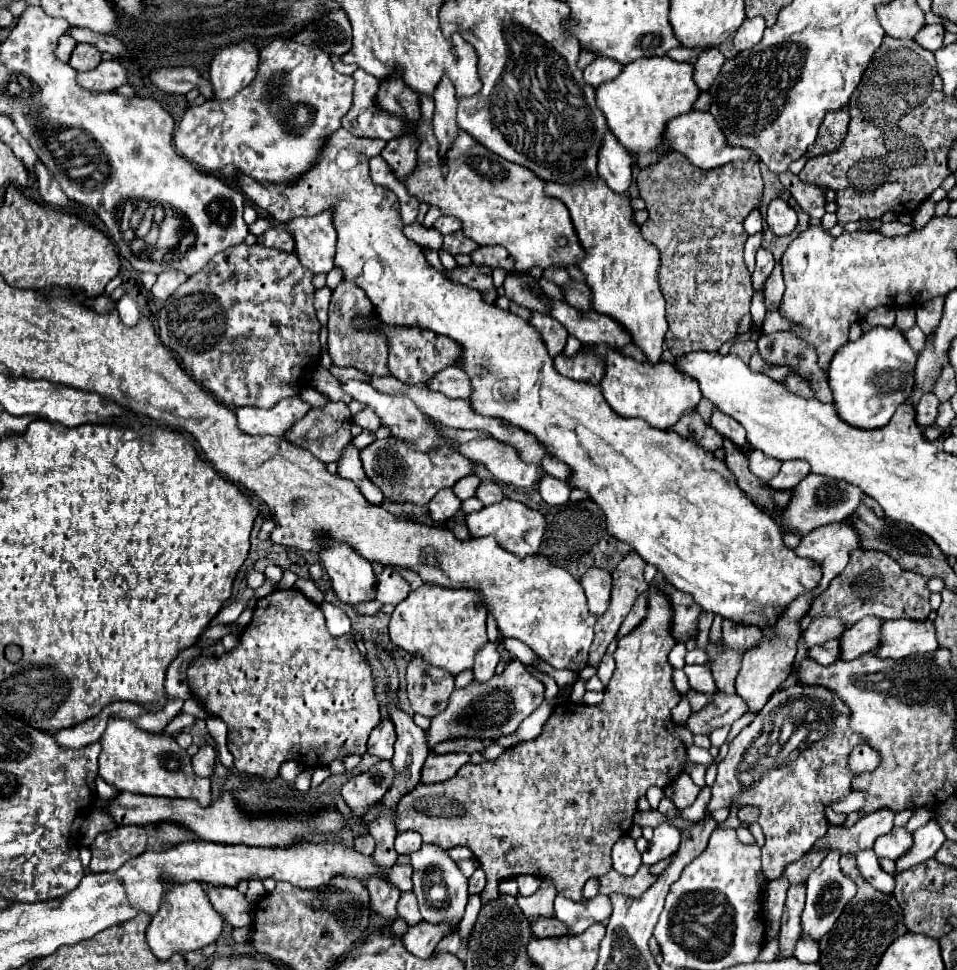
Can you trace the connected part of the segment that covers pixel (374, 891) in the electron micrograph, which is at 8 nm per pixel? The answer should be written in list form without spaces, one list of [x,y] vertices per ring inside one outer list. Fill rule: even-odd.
[[[375,876],[369,878],[365,882],[365,886],[367,886],[369,894],[371,894],[371,910],[375,914],[383,916],[385,920],[393,922],[397,918],[395,906],[397,906],[397,900],[399,900],[401,892],[397,892],[397,888],[391,886],[389,882],[385,882],[381,878],[375,878]]]

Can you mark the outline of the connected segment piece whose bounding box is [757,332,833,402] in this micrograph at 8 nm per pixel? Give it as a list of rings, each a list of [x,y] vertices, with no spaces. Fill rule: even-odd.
[[[775,332],[763,334],[757,342],[759,356],[769,366],[791,366],[797,376],[813,384],[815,398],[821,402],[833,402],[827,372],[817,364],[817,352],[811,344],[805,344],[793,332]]]

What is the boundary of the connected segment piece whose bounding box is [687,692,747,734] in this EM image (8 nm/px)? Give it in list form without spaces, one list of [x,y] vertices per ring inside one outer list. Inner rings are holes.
[[[715,692],[713,702],[707,704],[701,712],[695,712],[687,722],[687,728],[693,734],[709,734],[715,728],[721,728],[723,724],[733,724],[745,712],[747,708],[741,696],[727,696],[723,692]]]

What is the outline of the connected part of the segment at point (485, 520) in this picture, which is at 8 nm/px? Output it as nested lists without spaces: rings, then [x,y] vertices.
[[[505,498],[493,506],[485,506],[479,512],[471,512],[467,516],[467,528],[469,528],[471,536],[475,536],[475,538],[493,536],[501,548],[505,548],[507,552],[511,552],[519,558],[525,558],[529,554],[537,554],[543,532],[545,532],[545,518],[541,512],[531,510],[525,504]]]

